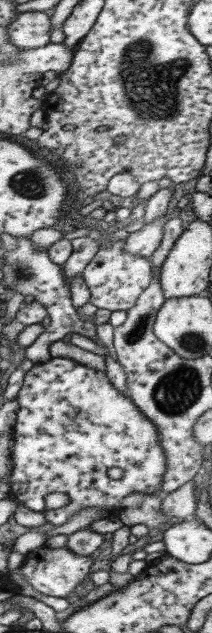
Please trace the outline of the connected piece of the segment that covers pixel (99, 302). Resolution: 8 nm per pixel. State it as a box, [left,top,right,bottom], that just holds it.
[84,238,151,312]

